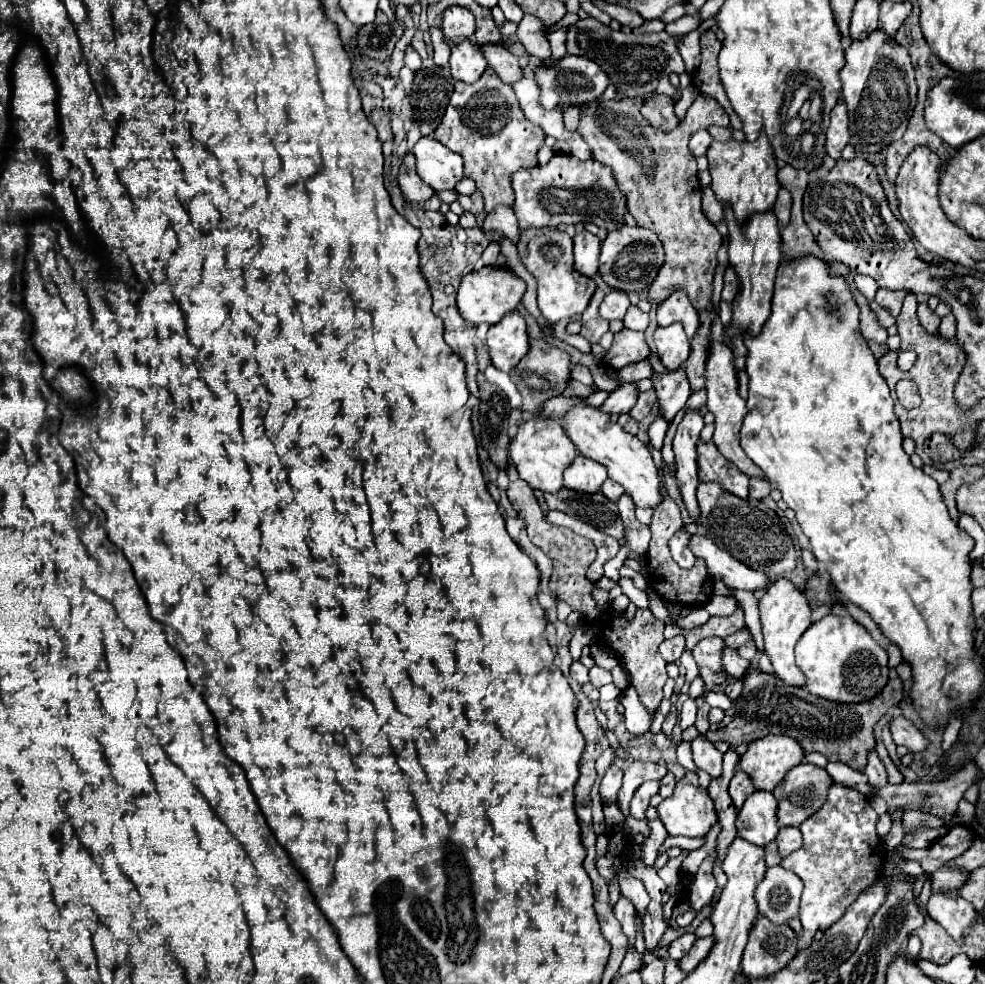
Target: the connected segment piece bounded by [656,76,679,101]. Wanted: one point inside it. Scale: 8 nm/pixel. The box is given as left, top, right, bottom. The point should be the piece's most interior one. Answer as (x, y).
(665, 87)

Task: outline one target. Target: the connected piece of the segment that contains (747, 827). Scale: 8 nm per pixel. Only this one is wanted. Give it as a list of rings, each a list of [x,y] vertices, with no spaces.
[[[753,792],[739,810],[737,818],[739,836],[751,840],[757,846],[773,842],[779,832],[775,812],[777,812],[777,800],[771,792]]]

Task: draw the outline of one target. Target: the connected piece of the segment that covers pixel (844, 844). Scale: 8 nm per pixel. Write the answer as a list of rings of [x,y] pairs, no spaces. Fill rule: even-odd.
[[[833,784],[823,808],[799,826],[803,832],[803,846],[781,862],[783,868],[793,870],[805,884],[799,914],[803,930],[797,936],[797,952],[809,948],[815,934],[825,932],[825,928],[837,922],[847,906],[879,878],[885,850],[881,838],[875,834],[877,818],[867,796]]]

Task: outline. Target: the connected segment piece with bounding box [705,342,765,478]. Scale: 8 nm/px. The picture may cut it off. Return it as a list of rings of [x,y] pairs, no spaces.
[[[711,344],[711,354],[707,360],[707,378],[705,378],[705,388],[707,388],[707,408],[709,412],[713,412],[715,416],[715,434],[713,434],[713,442],[719,448],[719,452],[733,462],[745,476],[749,478],[765,478],[761,468],[757,468],[747,454],[743,452],[741,444],[739,444],[739,430],[747,412],[745,400],[739,396],[739,384],[737,384],[737,370],[733,366],[733,352],[725,346],[725,344]]]

